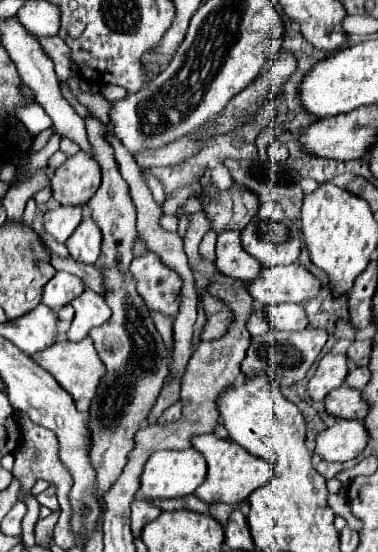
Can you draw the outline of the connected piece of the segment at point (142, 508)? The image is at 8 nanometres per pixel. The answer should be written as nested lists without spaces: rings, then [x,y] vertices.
[[[138,495],[134,501],[132,501],[132,533],[134,535],[140,535],[140,529],[146,525],[146,523],[150,523],[150,521],[154,521],[154,519],[158,519],[158,515],[160,515],[162,511],[152,503],[152,499],[148,499],[148,497],[144,497],[144,495]]]

